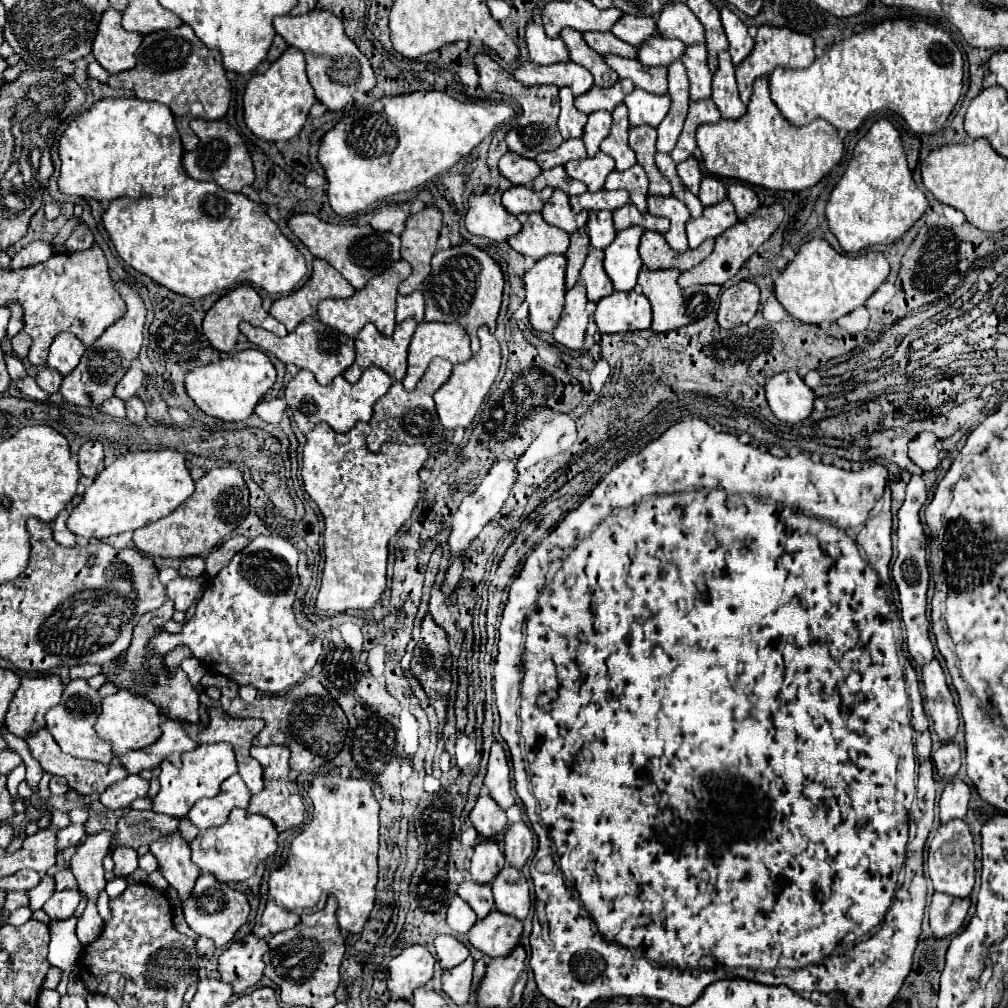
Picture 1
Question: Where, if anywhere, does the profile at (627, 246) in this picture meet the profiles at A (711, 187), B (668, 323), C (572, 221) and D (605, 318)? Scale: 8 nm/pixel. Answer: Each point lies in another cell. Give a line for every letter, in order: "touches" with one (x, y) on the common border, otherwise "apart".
A: apart
B: touches (638, 277)
C: apart
D: touches (625, 292)

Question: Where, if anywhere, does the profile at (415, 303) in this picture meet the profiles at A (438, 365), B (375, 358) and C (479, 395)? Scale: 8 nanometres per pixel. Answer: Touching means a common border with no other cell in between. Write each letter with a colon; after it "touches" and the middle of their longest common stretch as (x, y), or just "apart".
A: apart
B: touches (407, 318)
C: apart

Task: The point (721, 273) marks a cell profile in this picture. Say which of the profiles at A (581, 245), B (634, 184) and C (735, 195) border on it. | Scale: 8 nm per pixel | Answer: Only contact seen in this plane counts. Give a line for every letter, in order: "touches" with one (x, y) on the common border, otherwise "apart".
A: apart
B: apart
C: touches (751, 214)

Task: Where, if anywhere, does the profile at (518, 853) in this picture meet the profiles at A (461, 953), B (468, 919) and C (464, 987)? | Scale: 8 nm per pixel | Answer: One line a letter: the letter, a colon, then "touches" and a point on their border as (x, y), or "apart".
A: apart
B: apart
C: apart

